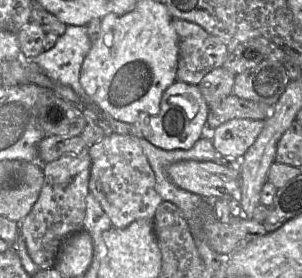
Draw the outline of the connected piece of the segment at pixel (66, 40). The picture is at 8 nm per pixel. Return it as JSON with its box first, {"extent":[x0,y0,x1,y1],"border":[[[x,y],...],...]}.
{"extent":[26,25,90,99],"border":[[[67,25],[52,49],[26,59],[37,64],[52,81],[69,86],[81,99],[88,99],[80,85],[80,72],[90,47],[87,26]]]}

